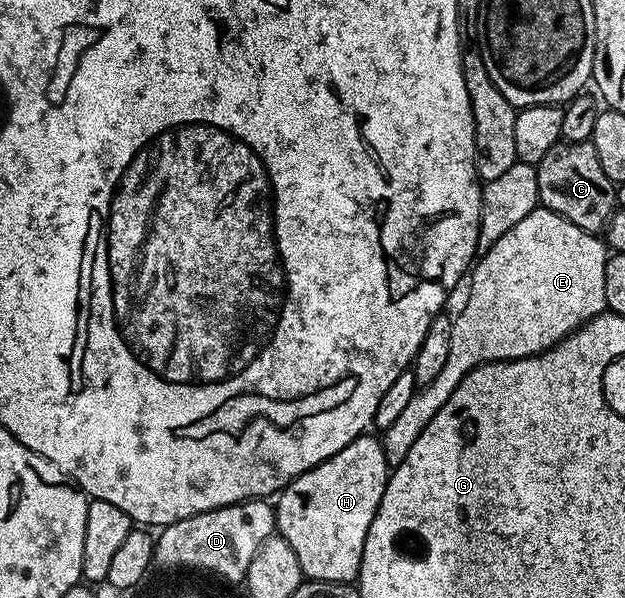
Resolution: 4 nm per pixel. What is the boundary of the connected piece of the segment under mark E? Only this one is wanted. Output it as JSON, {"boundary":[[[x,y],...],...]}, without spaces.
{"boundary":[[[537,208],[529,212],[524,220],[504,233],[500,240],[496,240],[496,244],[493,244],[492,248],[488,248],[486,254],[481,255],[473,263],[472,273],[469,275],[469,278],[471,277],[470,295],[467,296],[466,303],[462,306],[462,311],[456,316],[453,315],[452,348],[448,348],[448,360],[444,363],[444,369],[440,372],[440,376],[436,376],[436,380],[432,380],[426,386],[421,387],[415,393],[414,398],[408,400],[408,405],[400,411],[400,417],[388,429],[381,431],[380,441],[384,448],[384,456],[388,465],[392,468],[396,467],[402,463],[404,456],[408,456],[408,448],[412,448],[416,436],[420,436],[420,432],[424,432],[424,428],[430,423],[432,416],[436,416],[436,412],[440,412],[440,408],[448,400],[448,396],[452,396],[452,392],[458,387],[465,374],[472,372],[477,366],[482,366],[485,362],[505,362],[507,358],[527,358],[533,354],[543,354],[545,350],[552,348],[560,340],[564,340],[572,331],[579,330],[585,322],[603,313],[607,309],[606,293],[604,292],[604,272],[606,271],[607,257],[608,247],[601,237],[595,236],[591,231],[580,228],[568,220],[564,220],[564,216],[545,208]]]}

